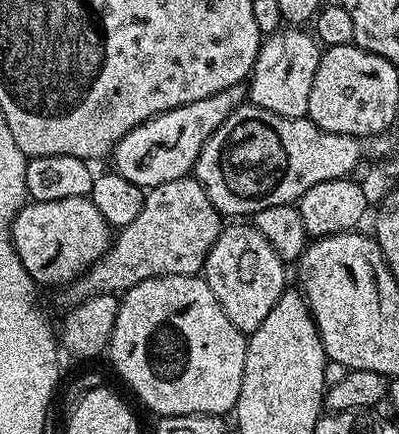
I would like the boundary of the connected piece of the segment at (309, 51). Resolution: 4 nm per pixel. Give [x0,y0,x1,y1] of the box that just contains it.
[248,28,323,118]

